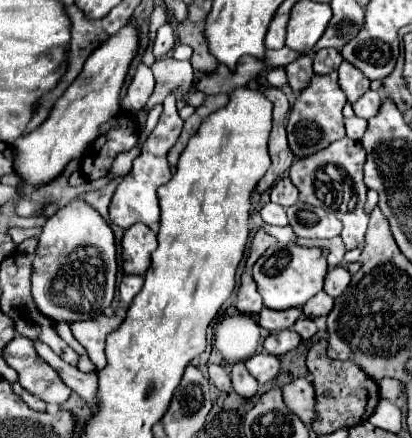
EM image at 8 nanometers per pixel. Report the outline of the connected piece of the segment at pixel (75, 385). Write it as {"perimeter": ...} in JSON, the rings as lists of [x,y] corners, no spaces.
{"perimeter":[[[34,340],[34,348],[58,372],[58,376],[90,404],[90,408],[98,408],[98,404],[96,404],[98,402],[98,396],[96,396],[98,394],[98,376],[96,374],[84,374],[76,366],[66,364],[58,354],[52,352],[50,346],[46,346],[40,340]]]}

